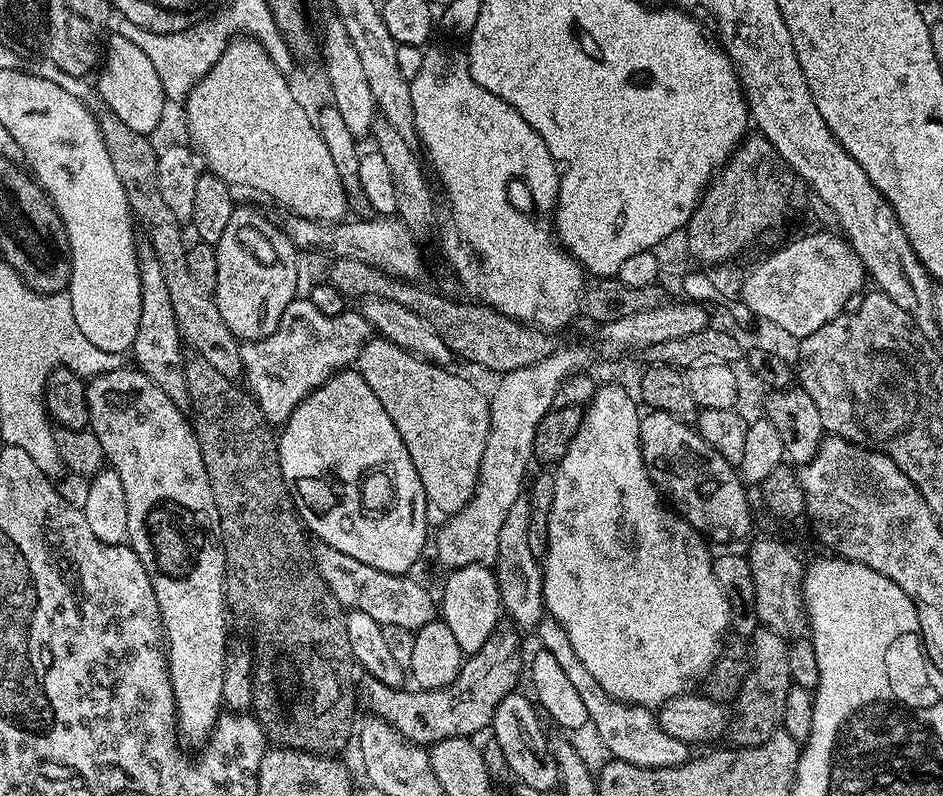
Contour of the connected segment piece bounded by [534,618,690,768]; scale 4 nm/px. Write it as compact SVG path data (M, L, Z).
M544 618L534 630L534 636L540 639L539 647L554 656L558 666L562 668L567 679L582 698L583 705L589 714L588 724L596 727L596 736L604 743L607 754L613 760L630 762L643 768L673 768L685 764L690 759L689 745L678 738L666 734L662 730L657 713L651 708L639 708L637 704L626 704L623 700L614 700L610 694L598 686L594 674L582 666L578 654L574 654L574 646L570 646L570 638L561 624L554 619Z

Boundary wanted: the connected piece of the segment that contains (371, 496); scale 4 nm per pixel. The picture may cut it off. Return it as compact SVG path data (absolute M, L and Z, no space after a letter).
M341 370L331 376L325 384L318 386L299 406L290 414L290 418L279 429L278 458L282 466L282 478L286 482L288 492L292 495L292 500L296 503L296 512L304 522L304 527L317 541L329 544L335 550L340 550L344 554L364 562L376 570L385 571L386 574L402 575L411 573L412 567L420 560L420 555L424 552L424 543L429 543L430 528L428 532L428 512L430 505L426 498L426 490L422 490L422 478L418 478L418 470L414 470L414 462L410 458L410 450L406 450L406 442L402 442L402 434L390 422L390 414L382 410L382 402L374 395L374 390L366 386L366 378L358 370Z

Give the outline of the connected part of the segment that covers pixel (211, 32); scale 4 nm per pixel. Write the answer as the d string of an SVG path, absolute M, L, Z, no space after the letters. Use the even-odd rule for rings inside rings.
M232 4L232 12L224 12L224 16L220 16L220 20L205 18L200 23L181 32L158 34L154 30L134 26L134 22L121 19L118 33L134 42L150 58L151 65L154 66L155 73L158 74L158 79L162 84L166 100L180 102L187 97L188 91L218 62L216 44L226 44L224 36L230 40L233 39L232 24L236 24L236 20L240 20L240 12L236 12L236 4Z

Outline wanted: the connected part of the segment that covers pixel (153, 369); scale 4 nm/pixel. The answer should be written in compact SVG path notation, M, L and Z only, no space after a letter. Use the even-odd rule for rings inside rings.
M144 242L137 247L136 257L142 286L142 314L138 318L138 334L132 343L130 356L136 359L133 360L135 367L144 372L146 378L150 378L150 382L154 382L158 390L162 390L162 394L169 396L176 408L184 410L189 407L188 387L184 373L186 348L182 343L180 327L174 318L174 306L170 304L170 290L166 288L166 274L162 274L162 262L158 262L149 243Z

